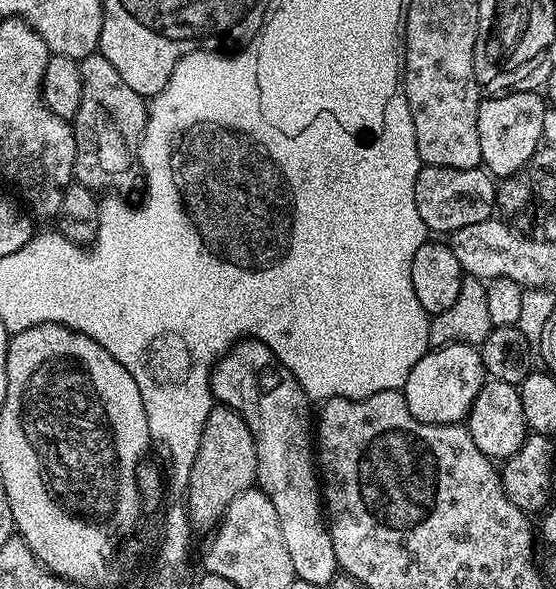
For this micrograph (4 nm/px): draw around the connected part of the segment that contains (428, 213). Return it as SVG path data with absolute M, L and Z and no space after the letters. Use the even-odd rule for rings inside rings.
M420 165L415 185L417 212L421 212L421 220L425 220L432 235L450 236L457 228L465 228L468 224L481 224L481 220L496 213L496 189L496 179L483 168L462 170Z

